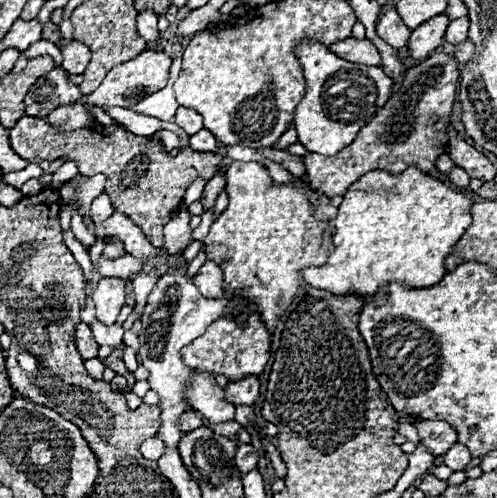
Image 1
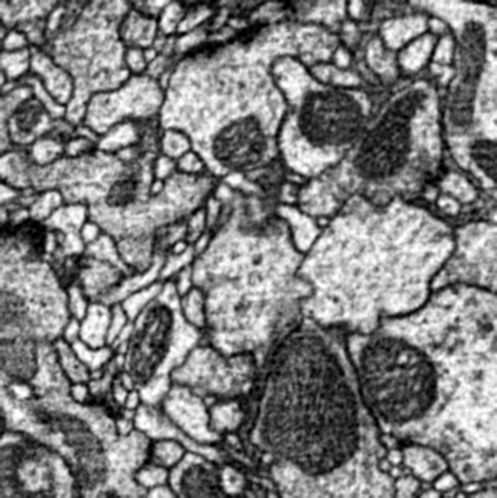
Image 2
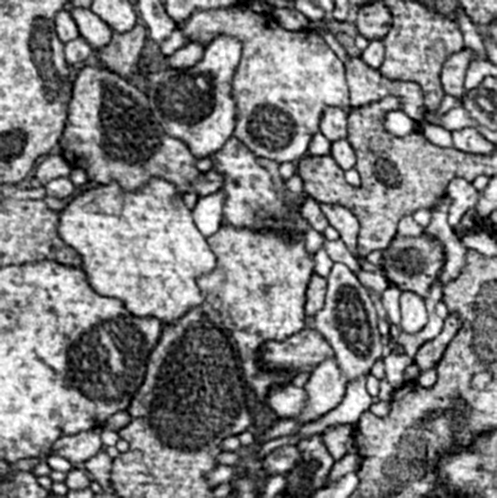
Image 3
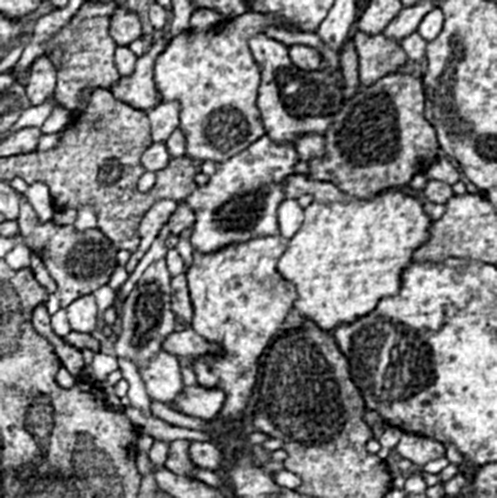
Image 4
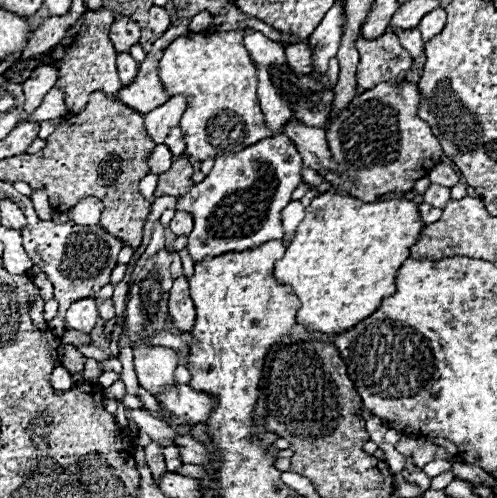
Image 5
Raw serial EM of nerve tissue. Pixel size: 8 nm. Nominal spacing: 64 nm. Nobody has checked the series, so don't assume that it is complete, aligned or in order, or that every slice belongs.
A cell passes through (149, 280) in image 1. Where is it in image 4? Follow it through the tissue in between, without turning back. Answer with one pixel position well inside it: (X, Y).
(120, 276)

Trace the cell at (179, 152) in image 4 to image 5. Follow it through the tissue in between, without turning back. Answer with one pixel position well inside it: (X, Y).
(176, 143)

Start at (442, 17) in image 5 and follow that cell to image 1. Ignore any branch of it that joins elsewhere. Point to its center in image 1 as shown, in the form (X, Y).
(458, 32)

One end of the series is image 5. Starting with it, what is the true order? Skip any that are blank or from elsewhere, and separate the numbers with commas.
5, 4, 3, 2, 1

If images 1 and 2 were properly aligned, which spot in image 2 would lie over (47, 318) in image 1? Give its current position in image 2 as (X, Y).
(35, 345)

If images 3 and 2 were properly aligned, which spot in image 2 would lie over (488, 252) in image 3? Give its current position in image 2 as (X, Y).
(20, 265)

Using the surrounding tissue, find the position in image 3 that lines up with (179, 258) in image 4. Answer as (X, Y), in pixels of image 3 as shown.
(317, 258)

